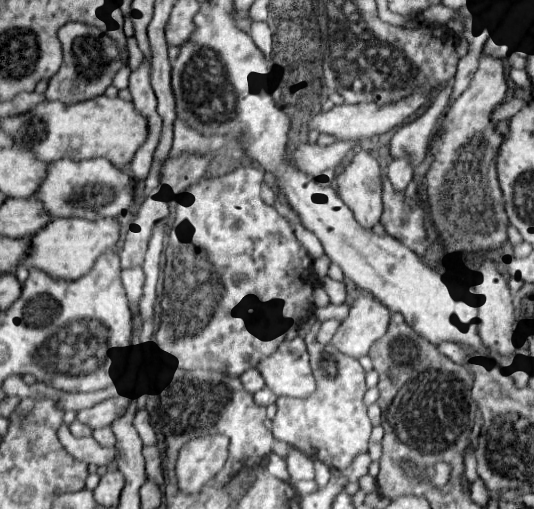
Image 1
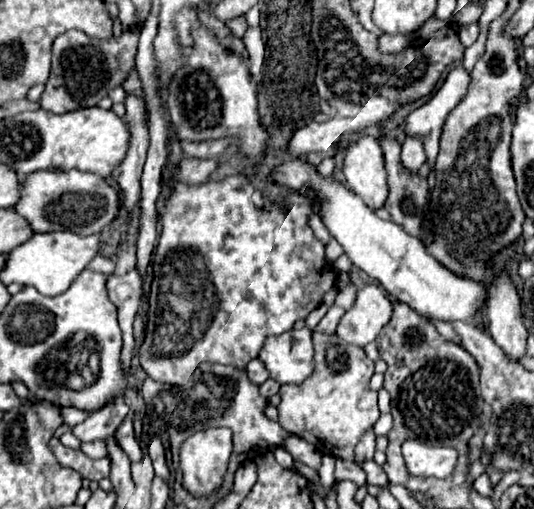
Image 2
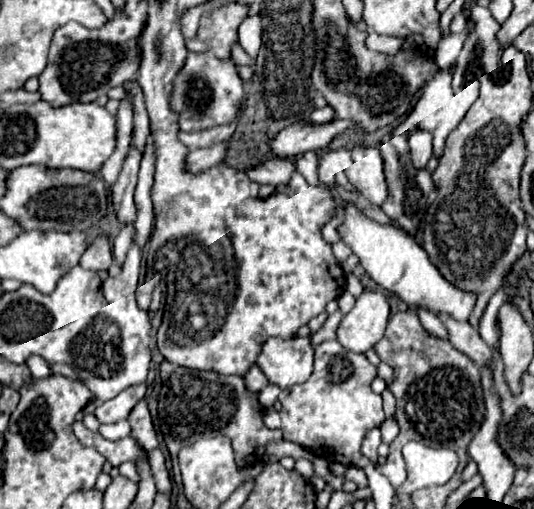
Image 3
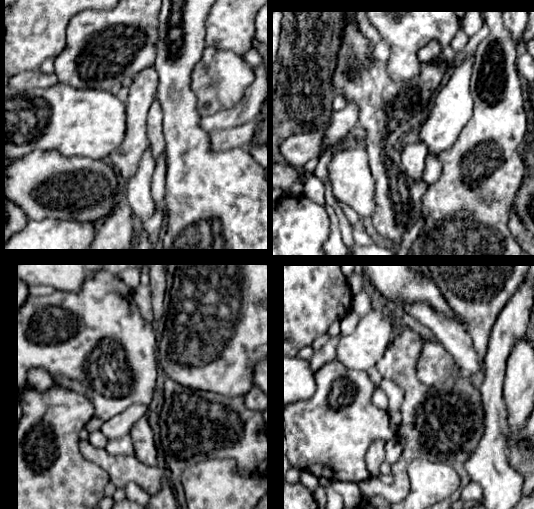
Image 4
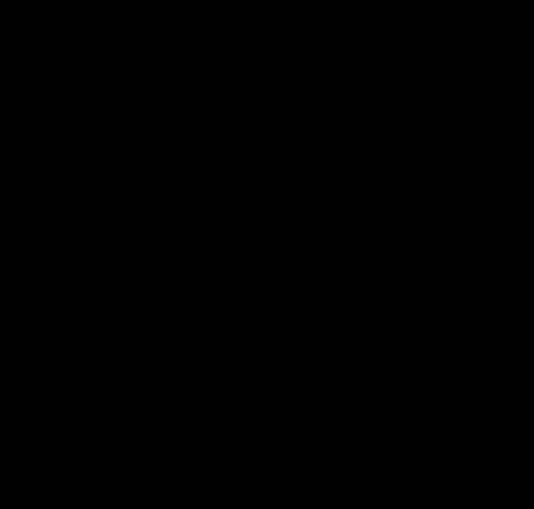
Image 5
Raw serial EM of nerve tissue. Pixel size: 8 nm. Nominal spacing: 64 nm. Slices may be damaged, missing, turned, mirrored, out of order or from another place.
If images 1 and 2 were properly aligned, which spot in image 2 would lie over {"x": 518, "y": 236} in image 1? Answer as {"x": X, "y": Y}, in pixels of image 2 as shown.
{"x": 527, "y": 224}

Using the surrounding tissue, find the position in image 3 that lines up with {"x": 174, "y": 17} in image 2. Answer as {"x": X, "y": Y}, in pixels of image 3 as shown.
{"x": 171, "y": 12}

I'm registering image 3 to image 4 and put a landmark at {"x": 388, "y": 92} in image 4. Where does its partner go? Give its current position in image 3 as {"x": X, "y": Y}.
{"x": 370, "y": 87}

